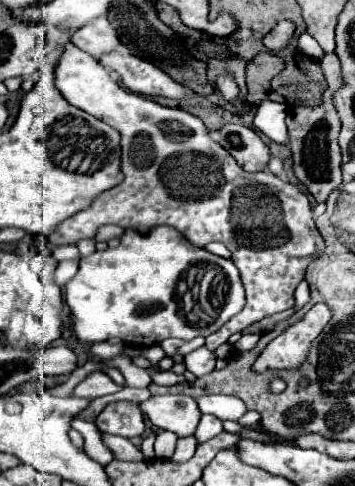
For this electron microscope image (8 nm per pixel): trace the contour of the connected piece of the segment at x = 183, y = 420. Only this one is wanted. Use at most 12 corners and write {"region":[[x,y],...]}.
{"region":[[187,395],[151,397],[141,411],[155,427],[182,438],[201,419]]}

